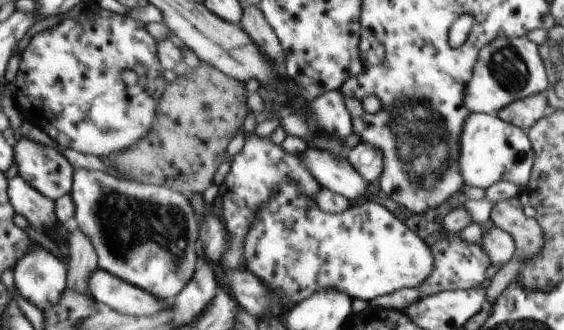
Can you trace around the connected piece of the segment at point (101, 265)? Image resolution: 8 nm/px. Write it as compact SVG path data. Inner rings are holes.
M72 166L72 224L96 253L97 268L160 297L173 299L191 281L198 254L199 223L187 196L166 185L135 183Z

